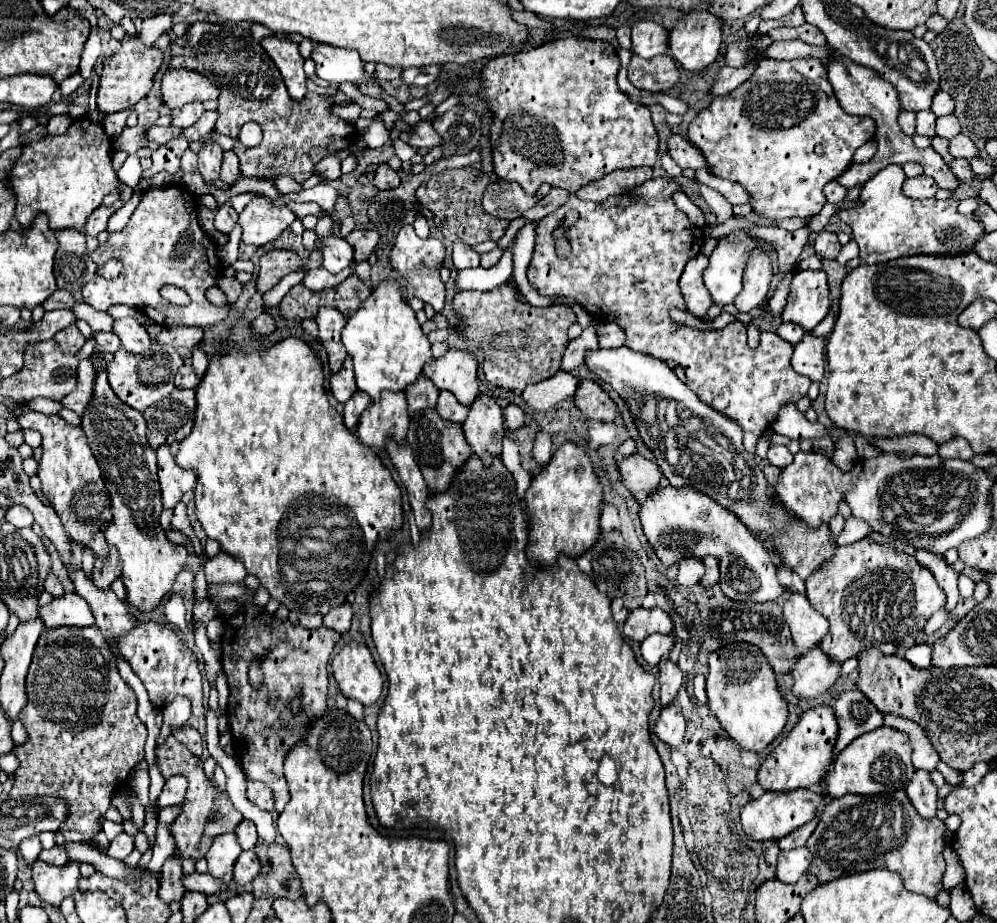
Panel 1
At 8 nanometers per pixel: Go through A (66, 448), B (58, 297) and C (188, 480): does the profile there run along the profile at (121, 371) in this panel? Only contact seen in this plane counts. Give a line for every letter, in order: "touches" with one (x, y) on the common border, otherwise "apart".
A: apart
B: apart
C: apart

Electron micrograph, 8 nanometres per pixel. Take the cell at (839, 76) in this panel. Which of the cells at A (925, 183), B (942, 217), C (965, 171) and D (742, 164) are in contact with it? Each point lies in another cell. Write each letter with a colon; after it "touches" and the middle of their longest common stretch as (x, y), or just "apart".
A: touches (932, 178)
B: touches (880, 170)
C: touches (955, 174)
D: touches (843, 108)

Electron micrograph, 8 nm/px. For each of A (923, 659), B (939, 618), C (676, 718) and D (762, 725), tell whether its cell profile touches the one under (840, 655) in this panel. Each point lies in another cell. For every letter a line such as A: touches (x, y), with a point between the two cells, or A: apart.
A: touches (909, 648)
B: touches (928, 619)
C: apart
D: apart

